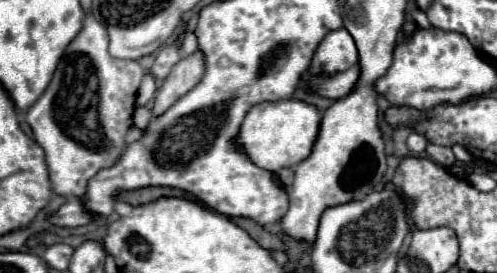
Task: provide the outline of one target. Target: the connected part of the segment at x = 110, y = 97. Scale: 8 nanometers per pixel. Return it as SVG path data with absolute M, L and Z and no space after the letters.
M94 16L84 18L80 34L68 44L66 54L62 56L52 82L46 92L30 106L26 112L26 122L34 132L34 140L46 154L46 164L50 172L52 190L58 196L82 198L88 188L88 180L102 168L114 166L124 148L124 136L132 126L132 114L136 108L136 92L144 76L144 68L136 60L118 60L108 54L108 32L100 26Z

